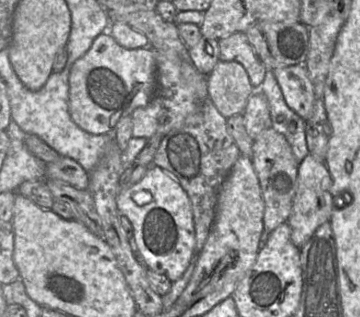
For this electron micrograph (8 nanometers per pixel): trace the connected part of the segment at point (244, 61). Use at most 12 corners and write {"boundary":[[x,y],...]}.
{"boundary":[[245,33],[218,40],[219,60],[240,63],[253,87],[268,68]]}

